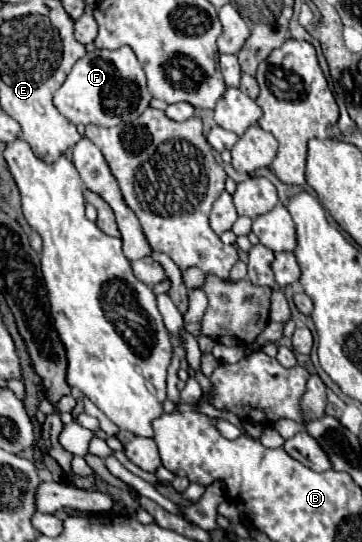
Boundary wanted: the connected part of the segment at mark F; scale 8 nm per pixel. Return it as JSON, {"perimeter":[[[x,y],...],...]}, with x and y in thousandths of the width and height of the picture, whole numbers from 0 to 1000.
{"perimeter":[[[340,85],[323,92],[262,92],[213,111],[169,162],[152,170],[146,192],[207,232],[323,232],[329,225],[367,225],[390,214],[417,185],[423,177],[373,96],[356,85]]]}

